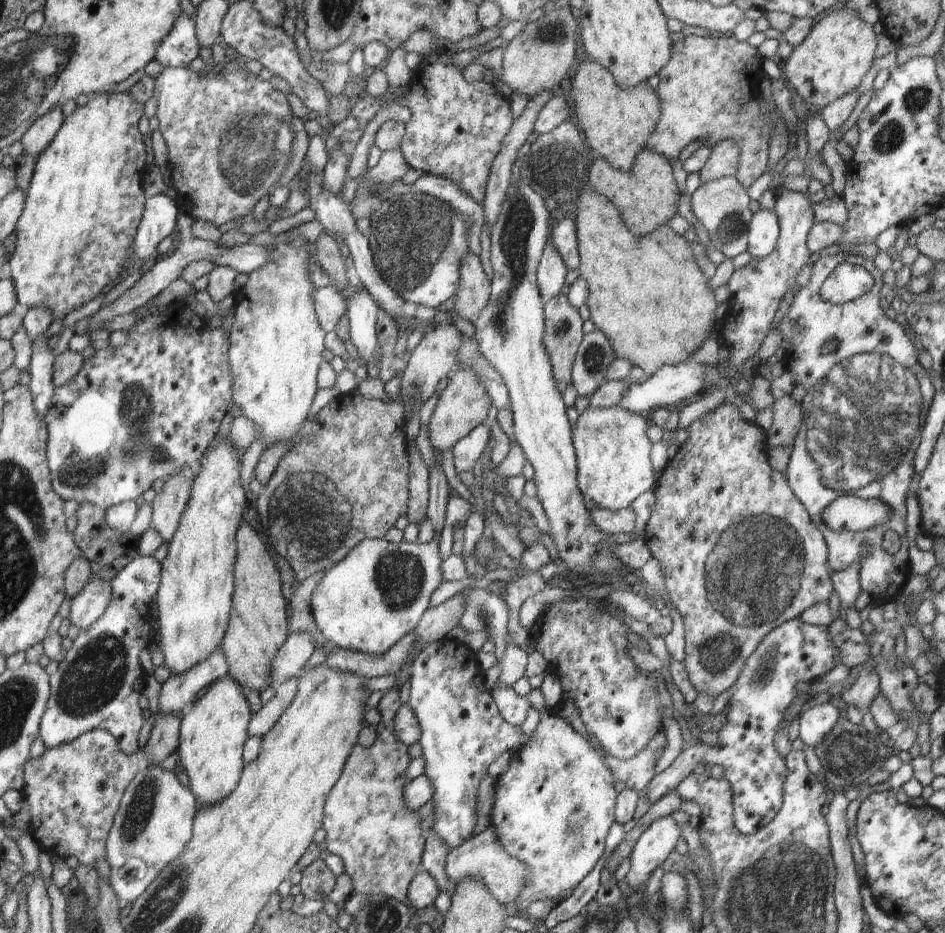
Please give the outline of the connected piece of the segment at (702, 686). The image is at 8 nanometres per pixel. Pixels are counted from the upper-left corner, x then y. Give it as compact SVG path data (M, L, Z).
M722 403L715 409L704 413L696 421L687 427L688 438L679 448L674 458L657 475L654 494L656 504L643 530L643 538L648 550L654 559L660 563L666 590L670 597L670 606L680 612L685 628L685 657L684 664L688 674L688 680L699 694L710 694L717 697L736 684L744 662L748 656L756 650L764 636L778 628L780 624L799 618L802 612L818 602L829 602L834 594L834 583L830 580L830 568L828 567L828 551L822 533L812 522L806 507L796 498L792 492L785 475L774 470L768 462L768 446L765 431L756 426L756 423L746 422L738 408L732 404Z

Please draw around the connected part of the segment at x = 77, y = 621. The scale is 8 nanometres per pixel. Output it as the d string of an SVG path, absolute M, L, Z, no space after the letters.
M92 578L70 602L72 604L70 624L77 626L80 631L90 628L106 612L110 598L112 598L110 580Z

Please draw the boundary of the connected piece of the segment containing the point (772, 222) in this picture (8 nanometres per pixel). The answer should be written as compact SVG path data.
M758 210L753 213L748 226L747 251L753 258L766 258L776 248L779 232L779 222L774 210Z

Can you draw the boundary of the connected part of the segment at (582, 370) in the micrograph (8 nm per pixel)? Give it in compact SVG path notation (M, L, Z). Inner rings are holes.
M600 329L583 335L572 366L572 385L580 396L591 397L608 381L606 372L616 359L609 338Z

